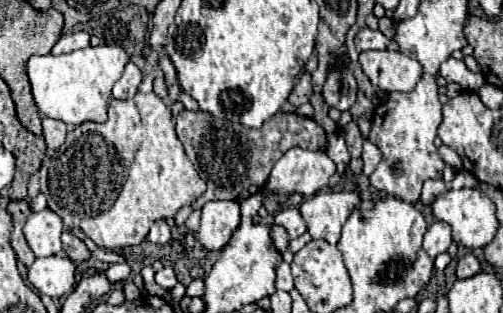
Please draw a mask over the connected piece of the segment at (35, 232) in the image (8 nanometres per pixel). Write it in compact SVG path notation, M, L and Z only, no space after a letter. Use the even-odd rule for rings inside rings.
M44 208L42 212L32 212L28 222L24 224L24 236L36 258L54 256L62 250L60 242L62 230L64 230L62 218L50 208Z

